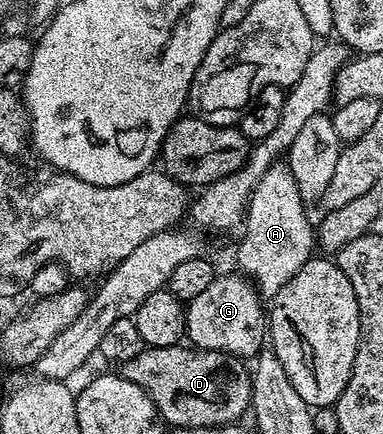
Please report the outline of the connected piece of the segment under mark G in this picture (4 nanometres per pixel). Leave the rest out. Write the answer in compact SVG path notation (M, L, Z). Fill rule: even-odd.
M220 273L201 296L186 303L185 338L196 350L220 350L247 360L264 345L265 310L259 307L261 295L254 285L242 273L234 273Z

